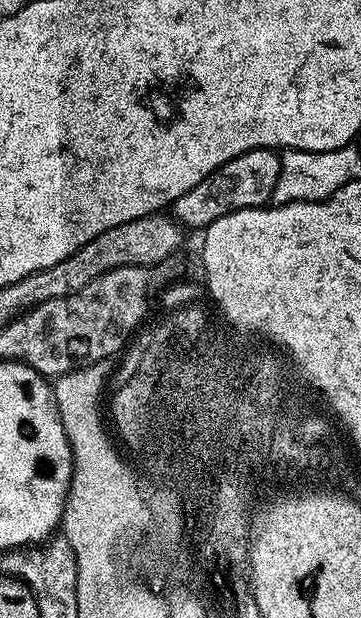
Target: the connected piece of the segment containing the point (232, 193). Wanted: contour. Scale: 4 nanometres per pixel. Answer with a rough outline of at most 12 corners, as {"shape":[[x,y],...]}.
{"shape":[[255,148],[213,170],[169,212],[206,229],[270,201],[280,153]]}

